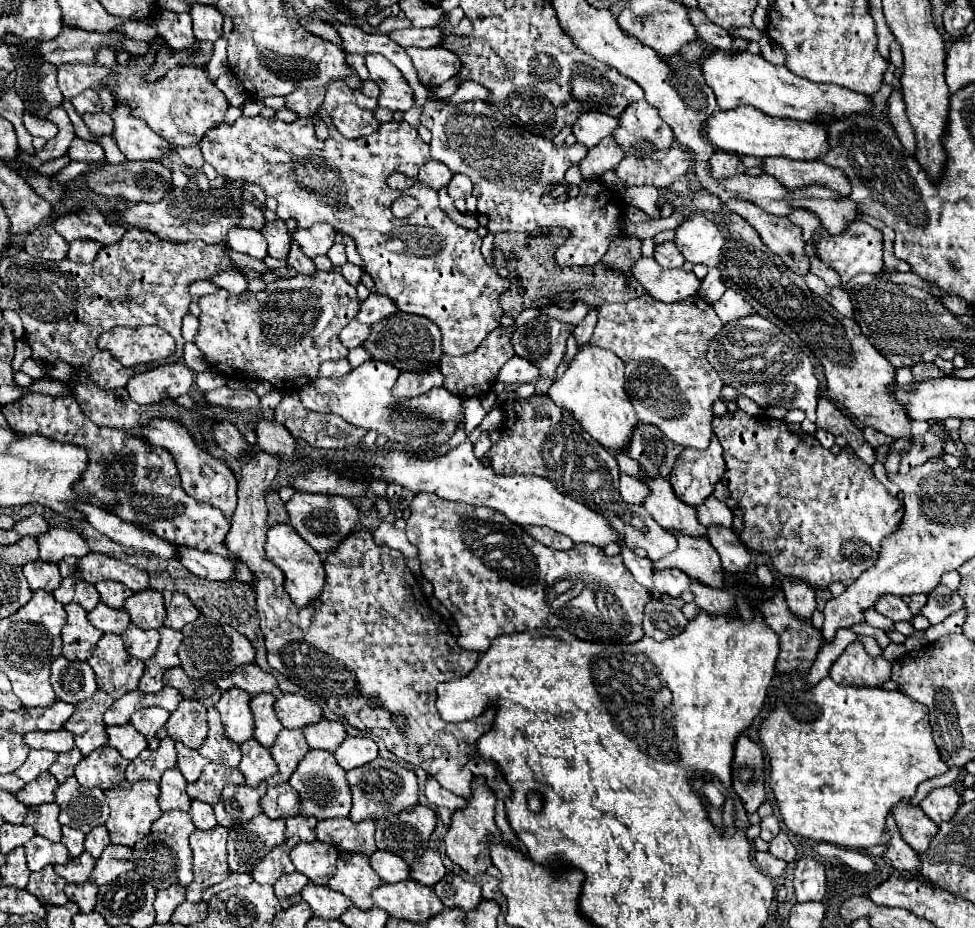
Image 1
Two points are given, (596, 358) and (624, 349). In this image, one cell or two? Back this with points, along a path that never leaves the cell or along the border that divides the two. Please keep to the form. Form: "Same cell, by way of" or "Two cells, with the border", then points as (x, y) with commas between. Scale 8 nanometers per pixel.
Two cells, with the border (590, 344), (601, 349), (613, 351), (621, 359), (622, 364), (625, 366), (624, 388), (637, 412), (640, 424)

